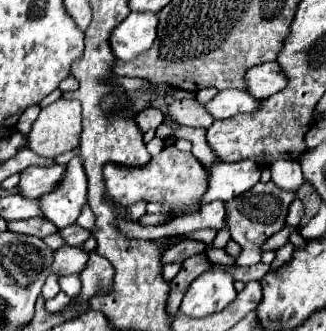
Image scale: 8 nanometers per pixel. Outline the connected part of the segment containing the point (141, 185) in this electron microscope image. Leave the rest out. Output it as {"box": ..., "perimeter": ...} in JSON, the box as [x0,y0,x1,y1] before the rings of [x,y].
{"box":[103,145,207,221],"perimeter":[[[175,145],[165,147],[157,157],[147,163],[147,167],[105,167],[103,179],[107,193],[119,207],[131,207],[133,203],[161,203],[165,207],[163,215],[167,221],[197,213],[201,209],[201,199],[207,191],[207,169],[191,151],[179,151]]]}

